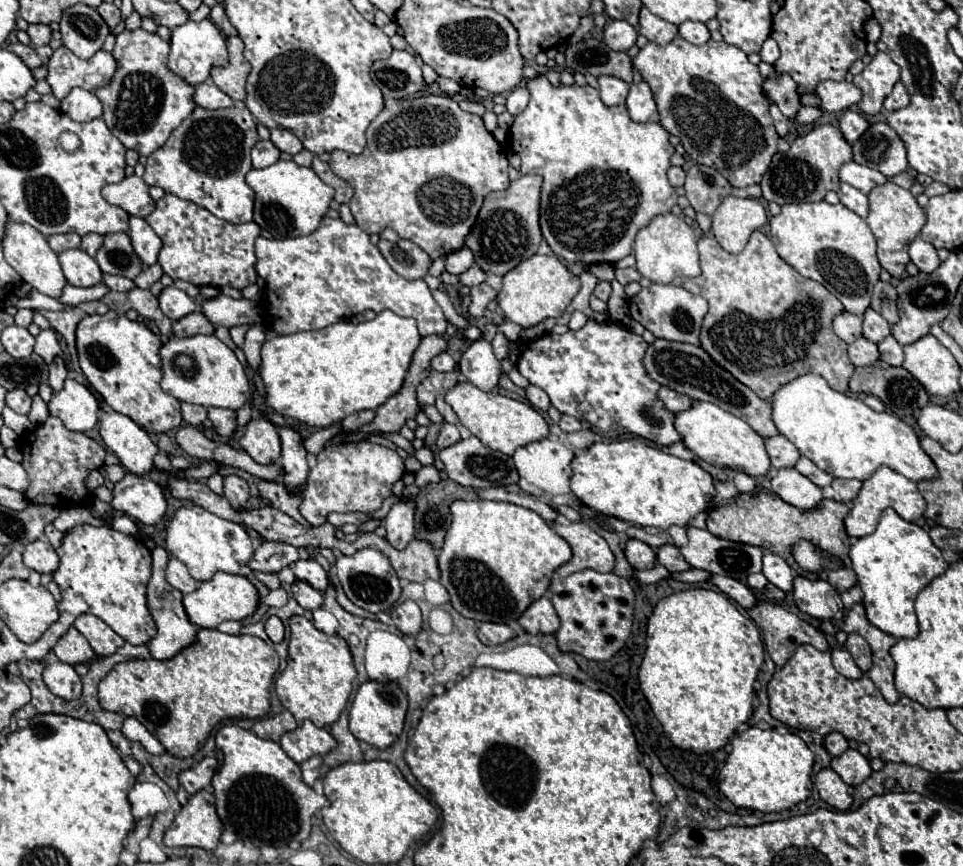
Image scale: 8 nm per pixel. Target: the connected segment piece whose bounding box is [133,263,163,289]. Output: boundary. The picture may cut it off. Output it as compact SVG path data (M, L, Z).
M155 263L155 265L145 267L145 269L141 271L141 275L137 275L137 279L133 279L133 281L137 283L137 287L141 287L141 289L149 289L155 281L161 279L161 275L163 275L163 269L161 269L159 263Z

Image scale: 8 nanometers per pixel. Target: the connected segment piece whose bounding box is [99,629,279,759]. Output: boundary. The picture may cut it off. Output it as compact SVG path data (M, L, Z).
M199 629L197 641L171 659L133 659L117 663L113 671L99 683L99 703L107 711L135 717L155 735L167 753L183 759L193 757L207 741L211 729L235 717L259 719L269 711L269 687L279 667L279 655L259 637L225 635L217 629Z

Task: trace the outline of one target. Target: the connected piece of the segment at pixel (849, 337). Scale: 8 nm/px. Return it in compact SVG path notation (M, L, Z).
M841 313L835 317L833 321L833 331L845 341L845 343L853 343L855 339L861 337L861 325L863 325L863 319L859 315L853 315L853 313Z

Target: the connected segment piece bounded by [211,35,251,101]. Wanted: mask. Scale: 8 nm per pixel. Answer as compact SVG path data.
M239 35L227 39L229 65L211 71L213 83L235 101L245 101L245 83L251 73L251 63L243 57L243 41Z

